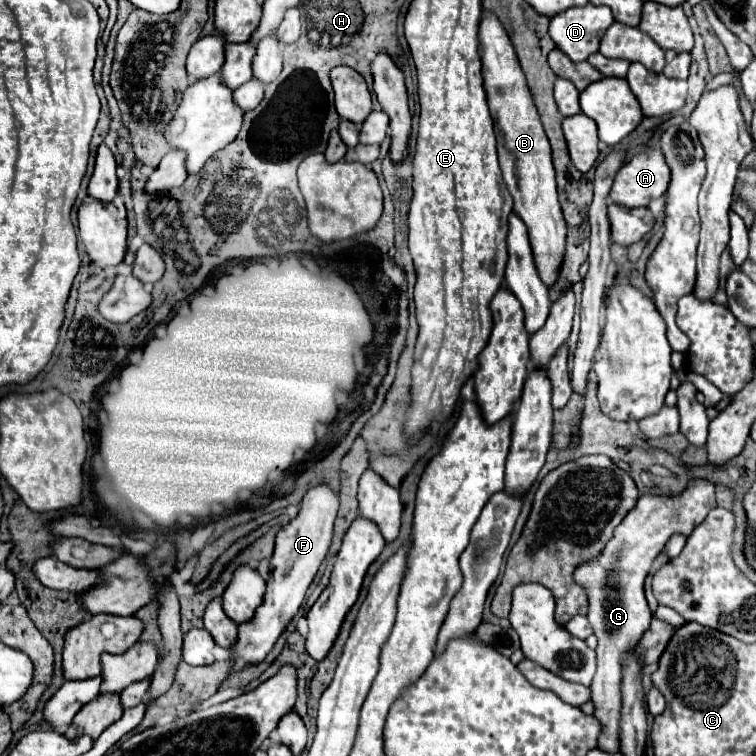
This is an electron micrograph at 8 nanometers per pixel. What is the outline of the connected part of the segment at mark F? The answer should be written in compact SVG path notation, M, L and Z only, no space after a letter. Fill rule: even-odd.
M319 485L307 491L307 495L301 501L299 515L279 529L277 541L275 541L275 553L271 557L271 575L267 581L267 593L265 603L261 605L261 611L257 611L257 619L253 623L245 623L245 627L239 627L239 639L233 645L233 673L241 671L245 665L255 665L265 659L265 655L271 651L283 629L289 625L289 621L299 611L305 591L309 589L321 561L327 555L327 549L331 545L333 535L333 521L337 517L339 509L339 495L335 495L329 487Z

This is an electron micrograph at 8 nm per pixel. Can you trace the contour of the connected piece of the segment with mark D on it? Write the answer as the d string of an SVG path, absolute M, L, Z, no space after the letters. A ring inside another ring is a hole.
M587 3L551 17L549 35L557 49L561 49L571 61L579 63L599 51L599 41L613 21L609 7Z

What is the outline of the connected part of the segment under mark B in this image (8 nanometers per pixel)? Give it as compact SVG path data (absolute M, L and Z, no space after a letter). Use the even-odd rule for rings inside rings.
M483 11L479 39L481 39L485 91L489 99L491 117L495 121L499 165L501 165L507 189L515 203L513 213L519 215L529 229L531 251L533 251L537 273L541 275L541 281L547 287L553 287L555 281L559 279L559 269L565 257L567 223L563 219L561 205L557 199L551 147L541 127L537 109L533 107L533 99L529 95L525 75L521 75L517 55L513 55L513 45L509 43L509 37L505 35L505 29L501 27L501 23L493 19L491 11Z

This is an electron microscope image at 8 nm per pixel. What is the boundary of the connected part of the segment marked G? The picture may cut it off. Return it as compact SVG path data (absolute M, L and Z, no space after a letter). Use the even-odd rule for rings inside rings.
M703 479L691 481L691 485L679 497L639 497L635 509L617 525L613 539L607 543L603 555L593 559L575 571L575 581L581 583L589 593L589 621L599 639L597 643L597 671L589 685L591 703L595 705L593 715L601 723L601 735L597 749L605 753L619 751L619 717L621 717L621 655L629 651L649 629L651 609L645 601L643 583L653 565L653 559L661 553L671 535L691 531L703 523L707 513L715 509L715 485Z

